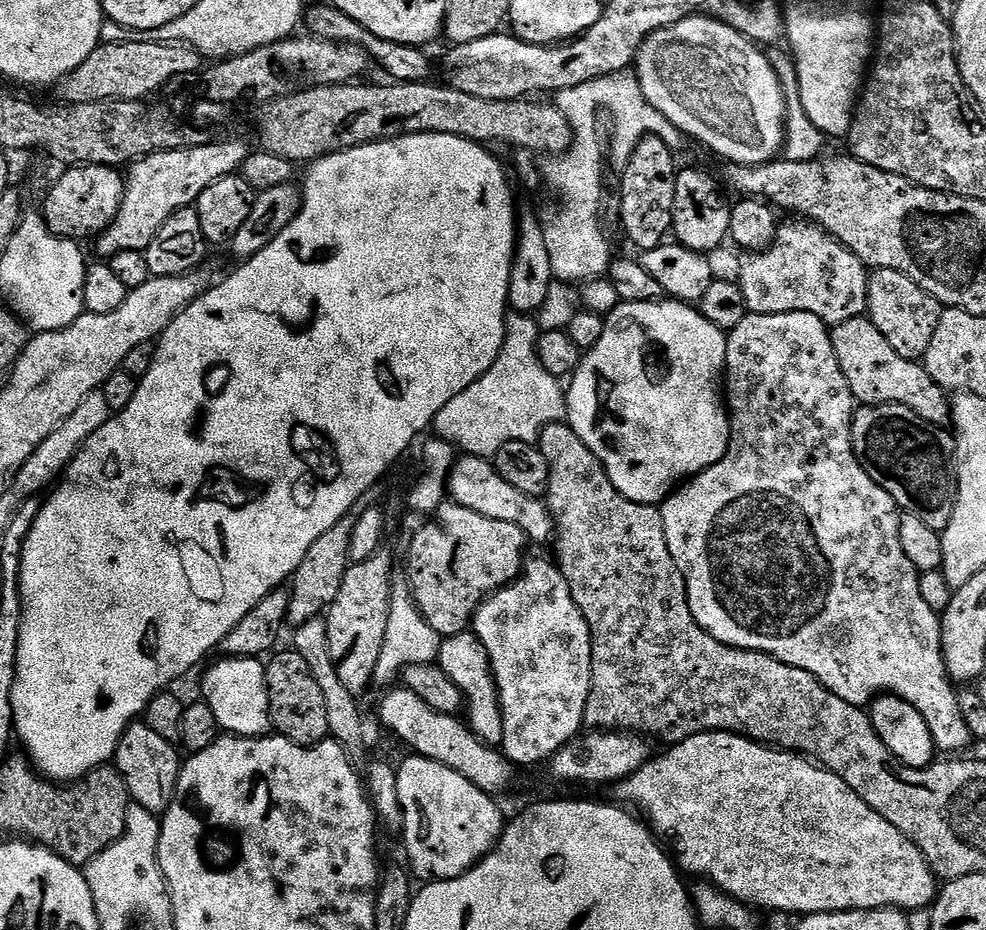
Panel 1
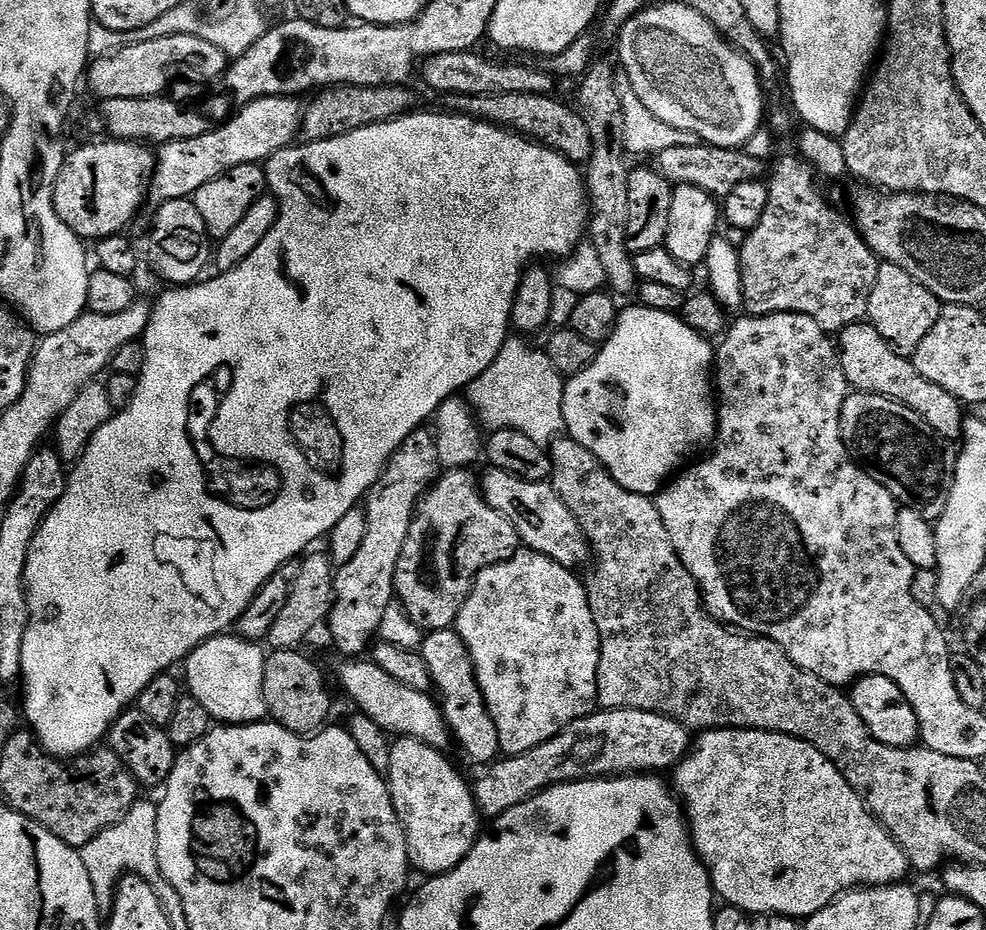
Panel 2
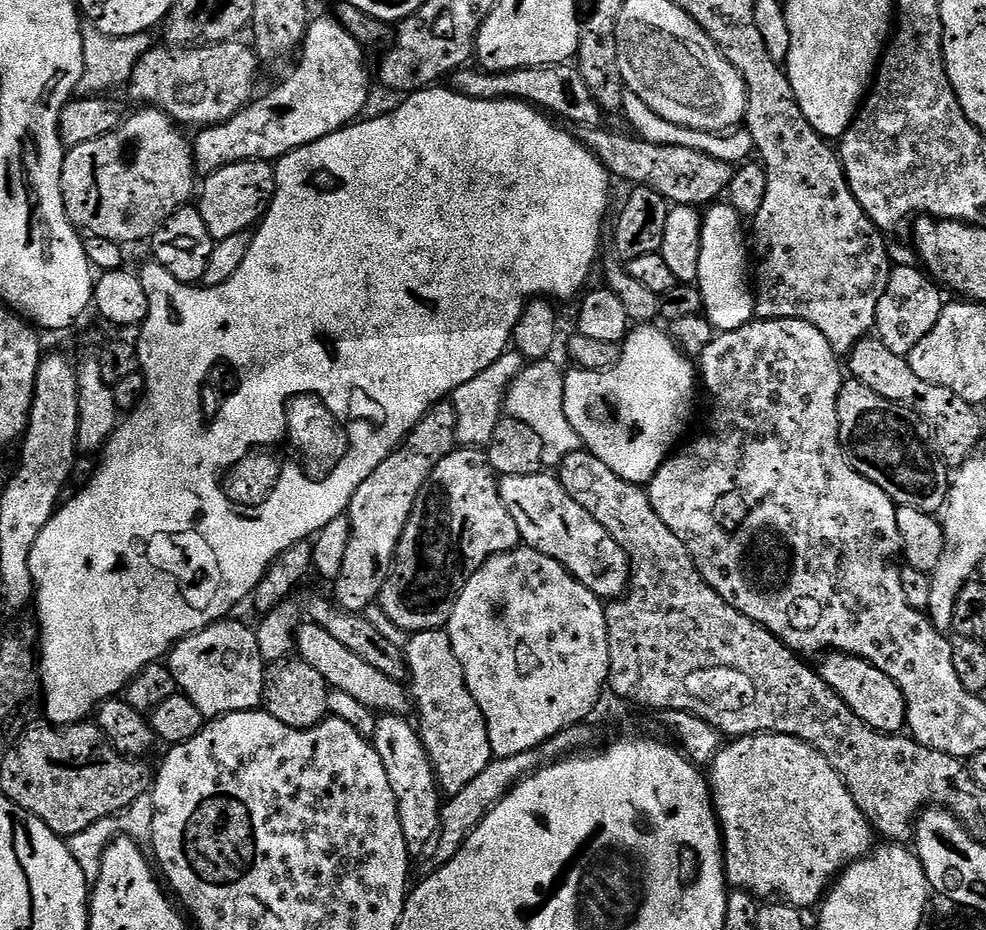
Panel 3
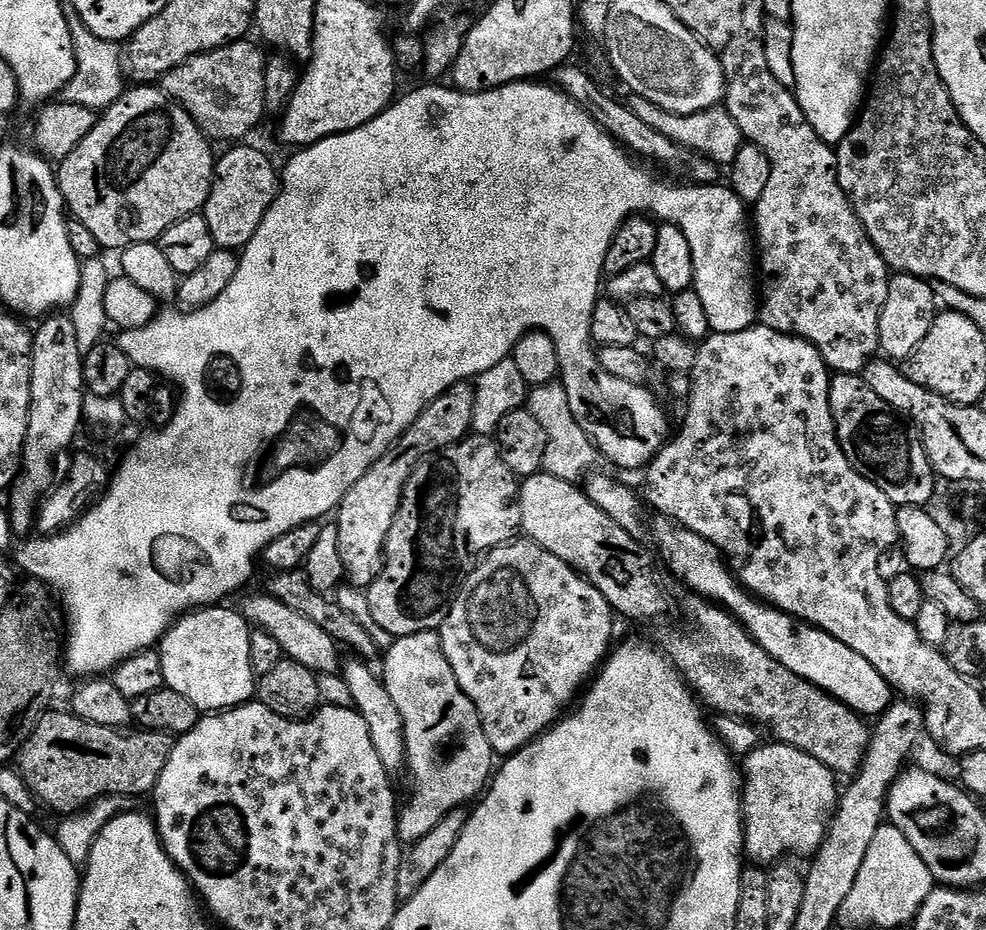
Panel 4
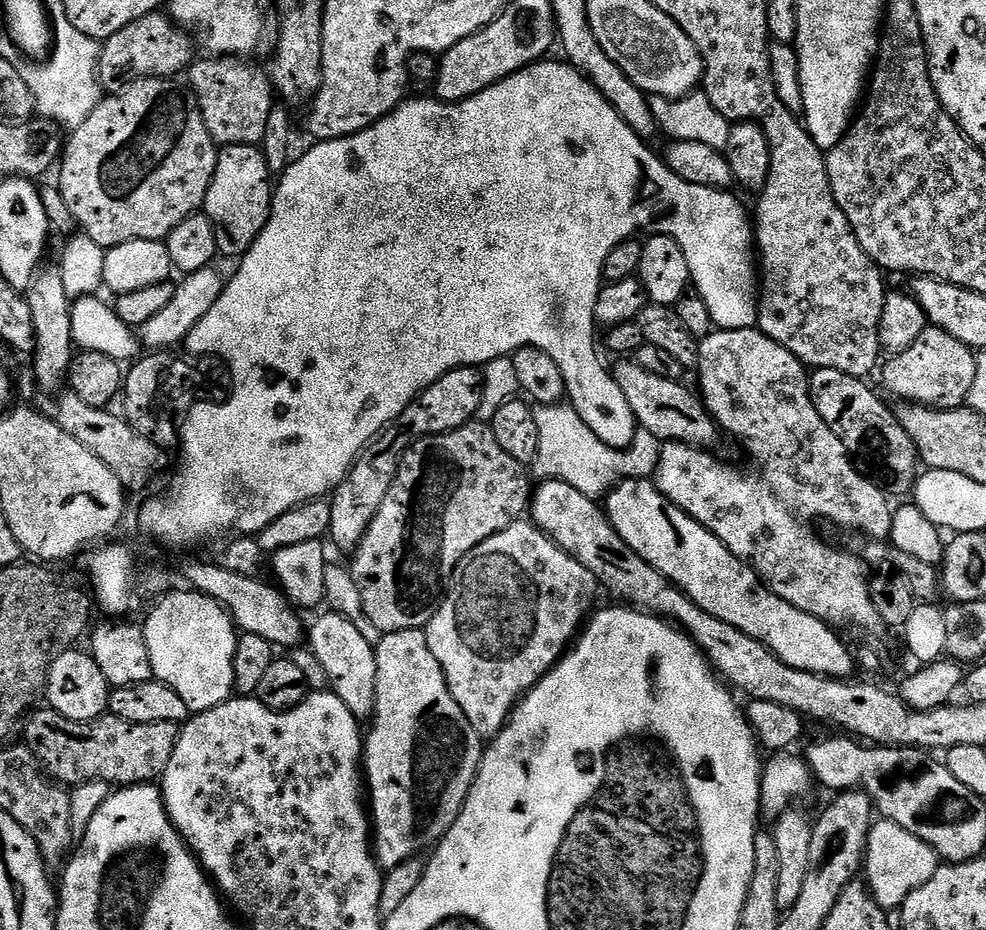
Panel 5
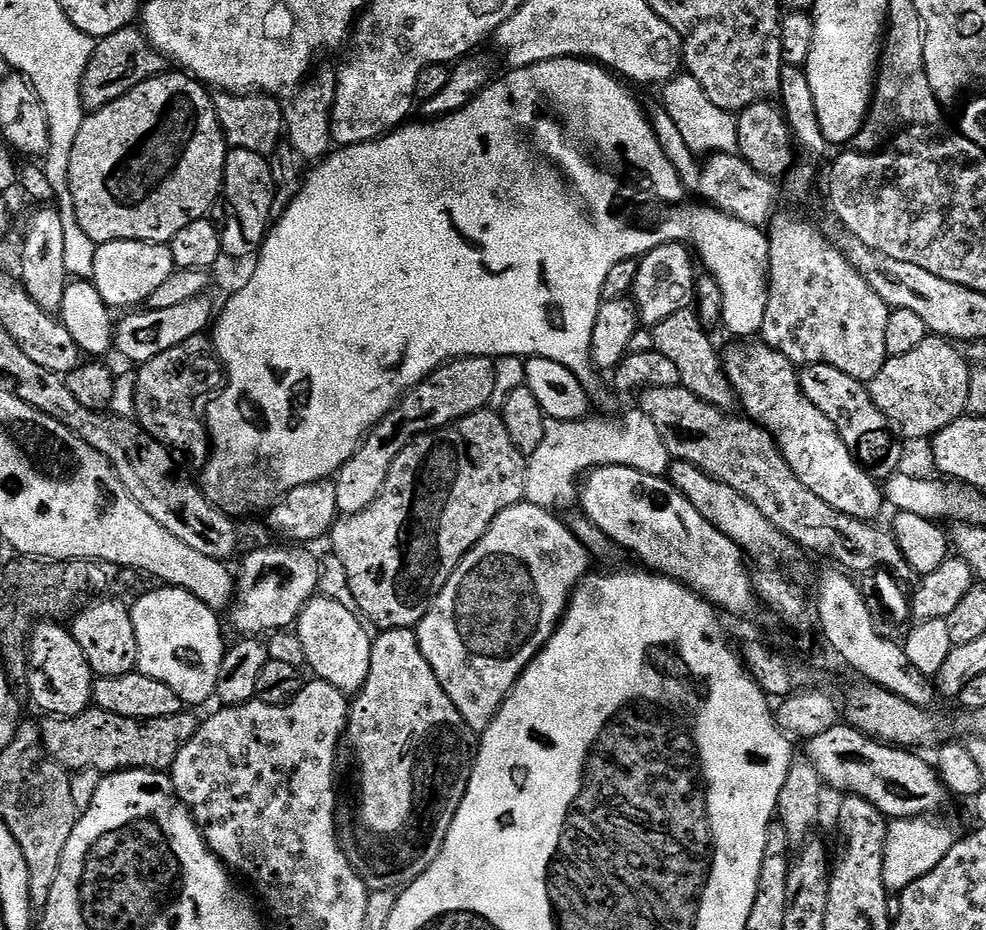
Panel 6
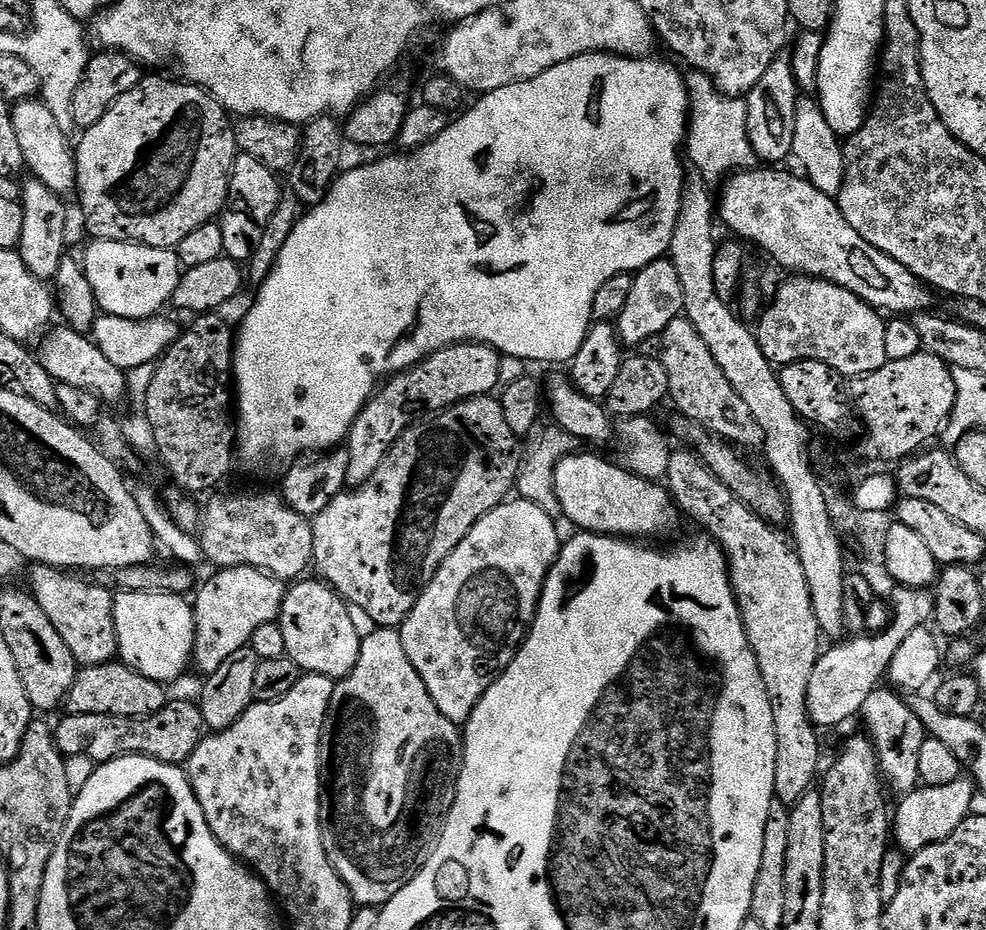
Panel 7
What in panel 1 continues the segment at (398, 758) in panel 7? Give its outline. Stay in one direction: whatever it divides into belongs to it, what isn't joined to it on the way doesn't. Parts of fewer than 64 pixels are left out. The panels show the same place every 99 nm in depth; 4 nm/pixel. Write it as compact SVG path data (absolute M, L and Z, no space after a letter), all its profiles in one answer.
M471 630L445 636L440 642L438 663L440 669L450 678L450 682L454 682L458 690L462 690L466 705L466 723L472 733L483 744L489 744L491 748L500 748L504 742L502 706L496 689L496 679L490 666L490 658L486 654L486 646L482 646L480 639Z

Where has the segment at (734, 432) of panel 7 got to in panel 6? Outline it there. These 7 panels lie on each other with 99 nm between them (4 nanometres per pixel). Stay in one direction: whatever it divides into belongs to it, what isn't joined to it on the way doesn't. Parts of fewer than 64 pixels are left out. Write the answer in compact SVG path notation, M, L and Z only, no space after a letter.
M692 308L678 310L678 314L670 314L670 318L655 324L651 333L655 351L666 354L666 358L674 362L683 388L702 398L702 402L708 402L710 406L720 408L723 412L731 413L732 407L734 409L737 407L736 392L724 374L721 353L718 348L716 352L711 338L708 337L711 336L709 329L702 326L699 316Z

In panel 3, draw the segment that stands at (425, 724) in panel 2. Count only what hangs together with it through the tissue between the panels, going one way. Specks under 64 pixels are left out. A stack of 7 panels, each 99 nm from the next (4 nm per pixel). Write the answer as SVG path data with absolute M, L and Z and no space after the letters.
M311 622L301 623L296 629L296 652L299 659L310 662L322 678L326 678L329 689L350 694L362 702L362 706L371 708L377 714L387 714L389 716L407 717L410 712L410 692L401 681L394 678L386 678L386 674L374 670L374 666L369 666L363 658L358 658L348 647L342 646L322 626Z

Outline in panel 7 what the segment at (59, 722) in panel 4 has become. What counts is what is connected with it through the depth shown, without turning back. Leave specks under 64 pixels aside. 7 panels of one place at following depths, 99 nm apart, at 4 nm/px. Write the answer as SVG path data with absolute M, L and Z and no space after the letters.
M169 699L162 710L149 716L111 716L110 714L74 714L65 715L64 721L55 725L56 745L65 757L85 756L90 758L93 765L99 766L116 760L119 756L149 756L167 764L187 765L190 754L200 745L206 735L204 719L199 703L188 700Z

